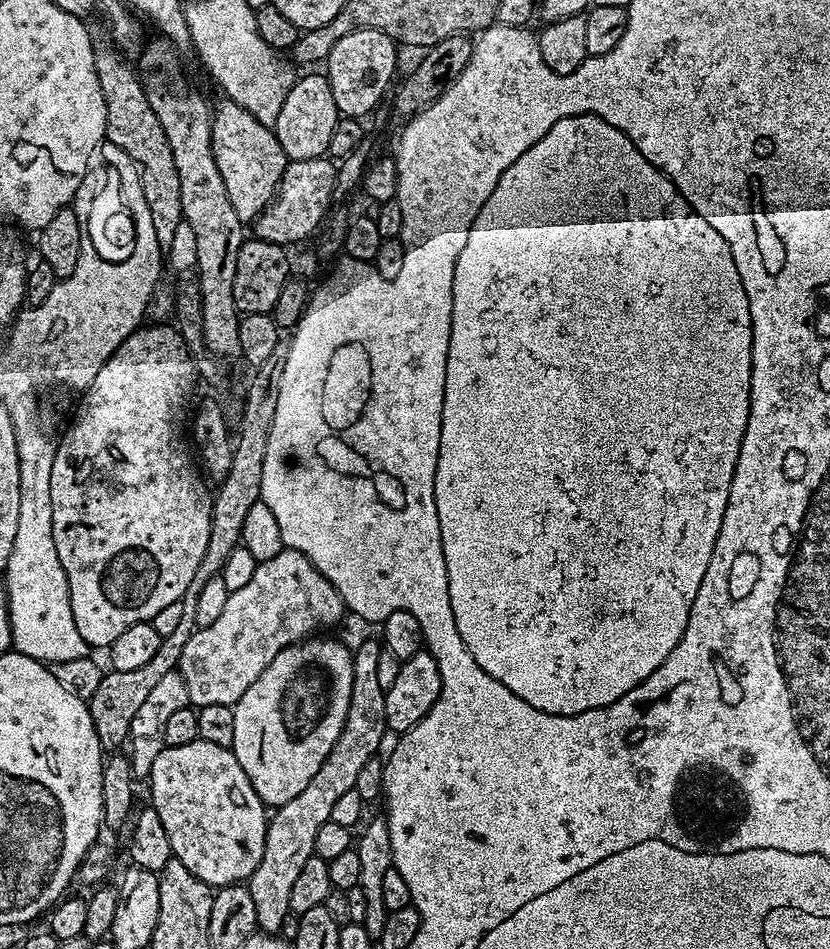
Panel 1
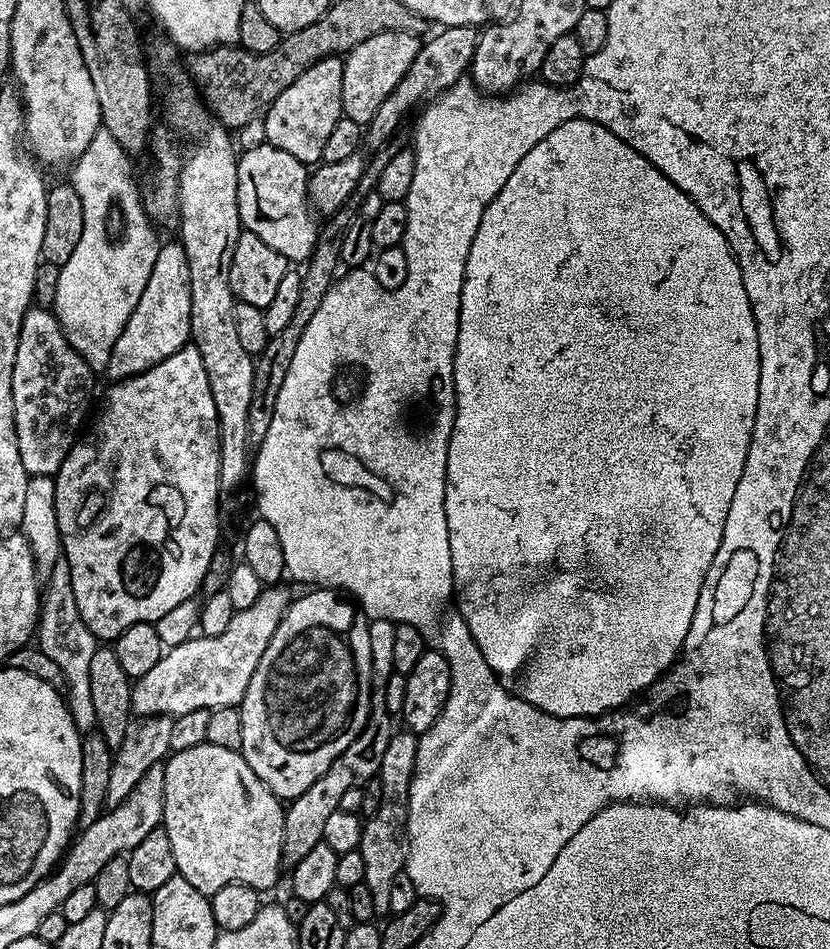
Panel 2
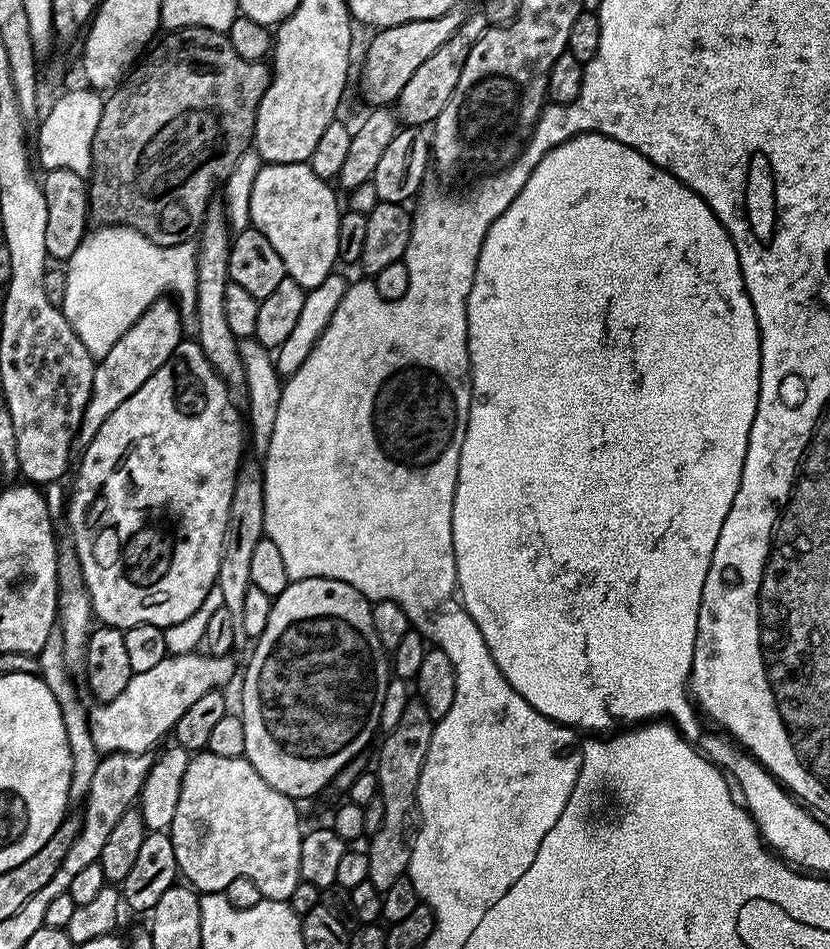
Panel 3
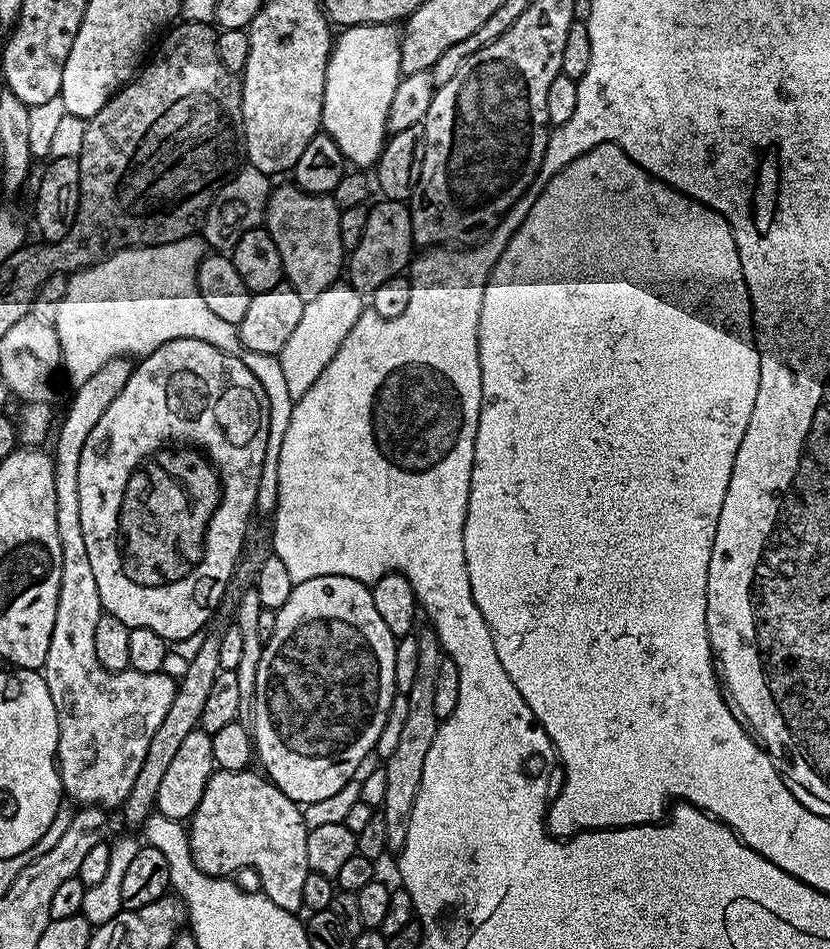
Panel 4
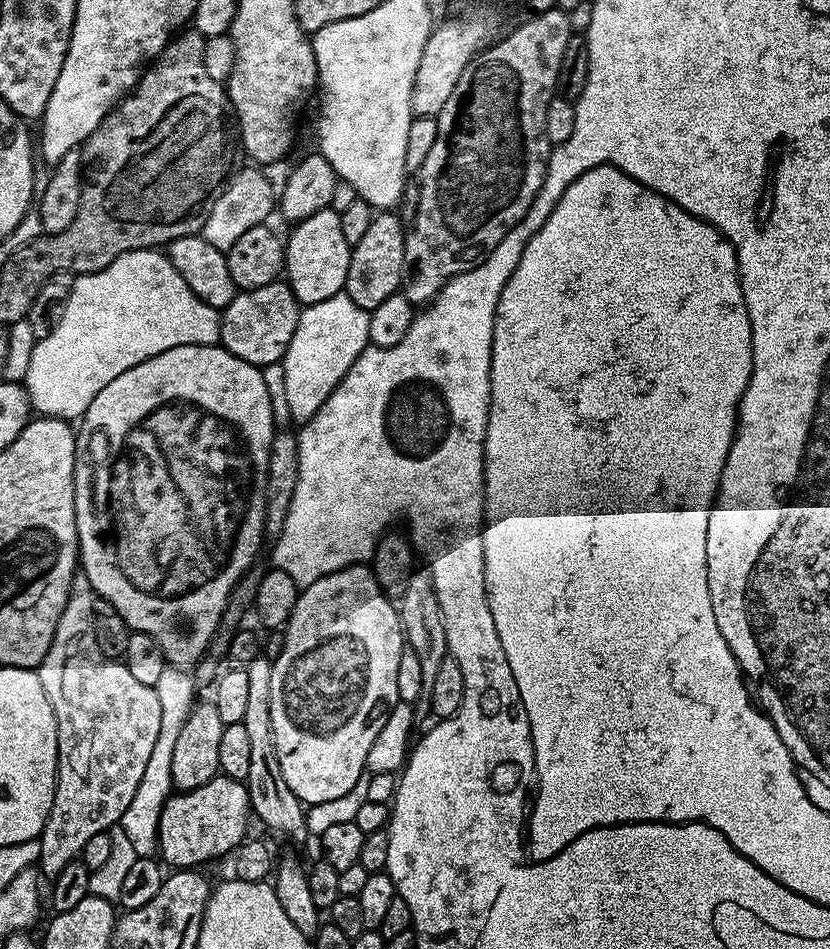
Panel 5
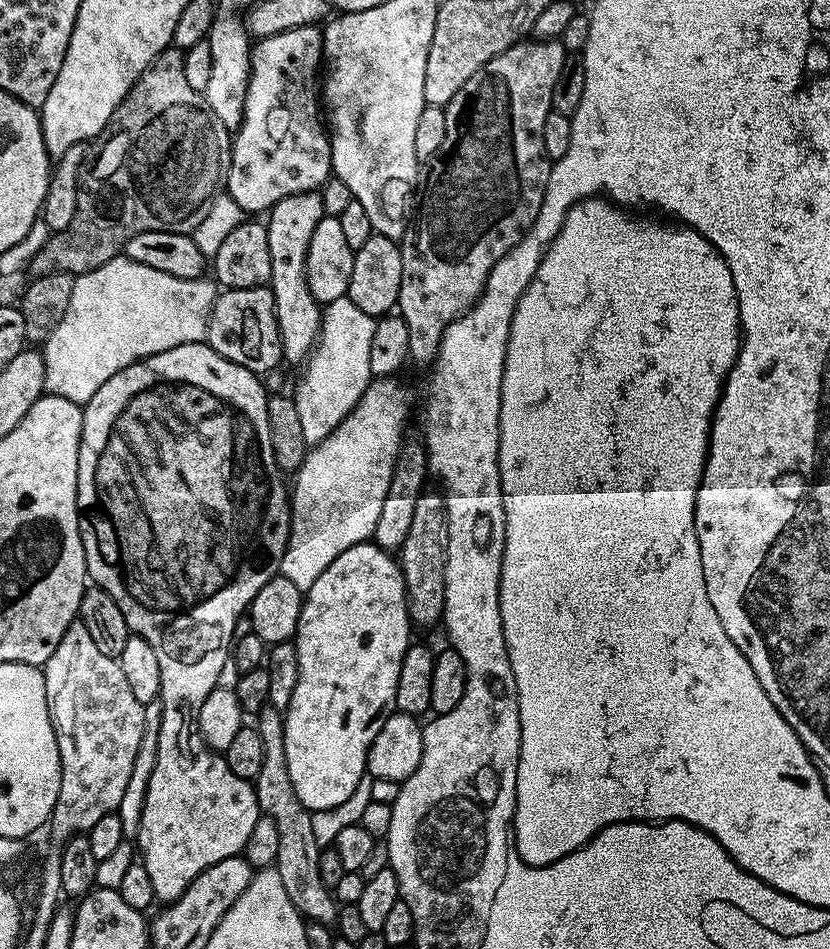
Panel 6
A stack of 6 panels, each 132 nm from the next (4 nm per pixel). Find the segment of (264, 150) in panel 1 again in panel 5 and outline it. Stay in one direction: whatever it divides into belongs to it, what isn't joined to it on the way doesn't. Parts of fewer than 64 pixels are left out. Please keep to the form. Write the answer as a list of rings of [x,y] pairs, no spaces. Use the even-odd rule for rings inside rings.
[[[323,208],[310,218],[297,220],[291,225],[292,233],[286,236],[284,246],[284,272],[286,283],[301,305],[307,306],[326,302],[326,298],[343,293],[346,270],[350,270],[352,249],[342,235],[340,213],[334,209]]]

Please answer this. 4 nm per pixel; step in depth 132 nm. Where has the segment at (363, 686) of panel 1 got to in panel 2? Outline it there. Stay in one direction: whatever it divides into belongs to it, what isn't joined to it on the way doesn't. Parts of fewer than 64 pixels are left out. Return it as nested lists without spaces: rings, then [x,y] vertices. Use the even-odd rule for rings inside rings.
[[[372,618],[368,621],[368,629],[370,630],[370,666],[372,667],[372,705],[370,714],[366,718],[366,726],[362,734],[358,734],[358,738],[354,738],[354,742],[350,742],[350,746],[346,746],[346,750],[342,750],[338,758],[334,758],[330,770],[326,770],[326,774],[322,774],[322,778],[318,778],[318,782],[314,782],[310,790],[295,796],[285,807],[284,833],[282,834],[285,865],[291,866],[302,862],[302,857],[313,846],[318,846],[322,842],[324,825],[330,819],[330,814],[334,814],[334,810],[338,808],[342,794],[351,787],[363,786],[369,780],[379,777],[382,758],[386,755],[386,746],[390,746],[390,738],[394,731],[394,725],[392,725],[394,714],[386,710],[386,682],[394,666],[396,624],[391,620]]]

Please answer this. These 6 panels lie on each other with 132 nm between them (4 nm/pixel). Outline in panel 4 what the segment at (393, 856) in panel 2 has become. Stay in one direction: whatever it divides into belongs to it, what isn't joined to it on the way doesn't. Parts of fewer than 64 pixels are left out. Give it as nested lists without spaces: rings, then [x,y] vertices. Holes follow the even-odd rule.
[[[430,626],[421,627],[415,633],[418,642],[418,675],[414,678],[414,686],[406,693],[406,723],[402,726],[402,735],[394,754],[390,754],[382,764],[386,774],[386,798],[382,811],[386,818],[387,847],[399,850],[406,842],[406,830],[410,826],[410,814],[414,810],[414,802],[418,794],[418,786],[422,782],[422,766],[430,746],[434,746],[436,731],[441,726],[441,720],[434,714],[434,681],[438,679],[438,666],[442,666],[445,654],[440,647],[440,639]]]

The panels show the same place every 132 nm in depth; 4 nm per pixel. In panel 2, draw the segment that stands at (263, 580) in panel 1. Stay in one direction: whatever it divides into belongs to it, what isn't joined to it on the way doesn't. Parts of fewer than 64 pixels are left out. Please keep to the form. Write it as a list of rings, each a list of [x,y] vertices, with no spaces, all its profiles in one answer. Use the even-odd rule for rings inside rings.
[[[268,586],[263,589],[254,602],[254,606],[248,606],[246,610],[236,612],[234,618],[230,618],[230,626],[222,630],[217,636],[197,635],[182,642],[180,645],[169,647],[160,657],[158,666],[150,670],[150,674],[139,677],[132,685],[132,710],[137,717],[145,716],[170,716],[177,717],[182,714],[190,714],[190,710],[199,708],[231,708],[239,705],[240,700],[246,694],[246,686],[250,686],[250,678],[262,658],[266,654],[266,646],[270,646],[270,638],[274,638],[274,630],[278,622],[283,618],[284,611],[288,609],[290,595],[284,586]]]

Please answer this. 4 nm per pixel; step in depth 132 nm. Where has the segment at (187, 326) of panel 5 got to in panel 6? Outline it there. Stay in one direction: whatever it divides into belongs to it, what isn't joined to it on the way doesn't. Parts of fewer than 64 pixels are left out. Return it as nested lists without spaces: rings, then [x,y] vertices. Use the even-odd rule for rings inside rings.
[[[123,254],[114,257],[110,262],[106,262],[106,266],[98,266],[98,270],[90,270],[86,274],[76,277],[74,294],[70,294],[70,306],[66,306],[66,314],[62,317],[62,322],[58,322],[58,330],[54,330],[54,334],[50,334],[50,338],[45,340],[42,345],[44,365],[46,366],[45,393],[61,396],[70,402],[83,406],[88,403],[90,398],[94,398],[94,394],[102,386],[102,382],[114,378],[114,374],[118,374],[118,370],[122,370],[139,360],[144,360],[148,356],[162,354],[162,350],[170,350],[174,346],[201,343],[208,335],[210,310],[214,306],[217,295],[218,285],[215,279],[174,278],[174,274],[162,274],[162,270],[154,270],[151,266],[142,266],[142,262],[134,262],[130,257]]]

